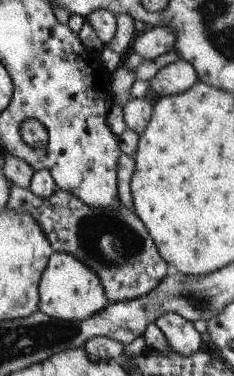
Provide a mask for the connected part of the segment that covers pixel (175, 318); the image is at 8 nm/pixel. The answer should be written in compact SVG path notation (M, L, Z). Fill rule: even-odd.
M164 313L158 315L153 323L166 337L169 350L174 353L187 357L198 350L200 335L192 327L192 322L184 320L176 313Z

